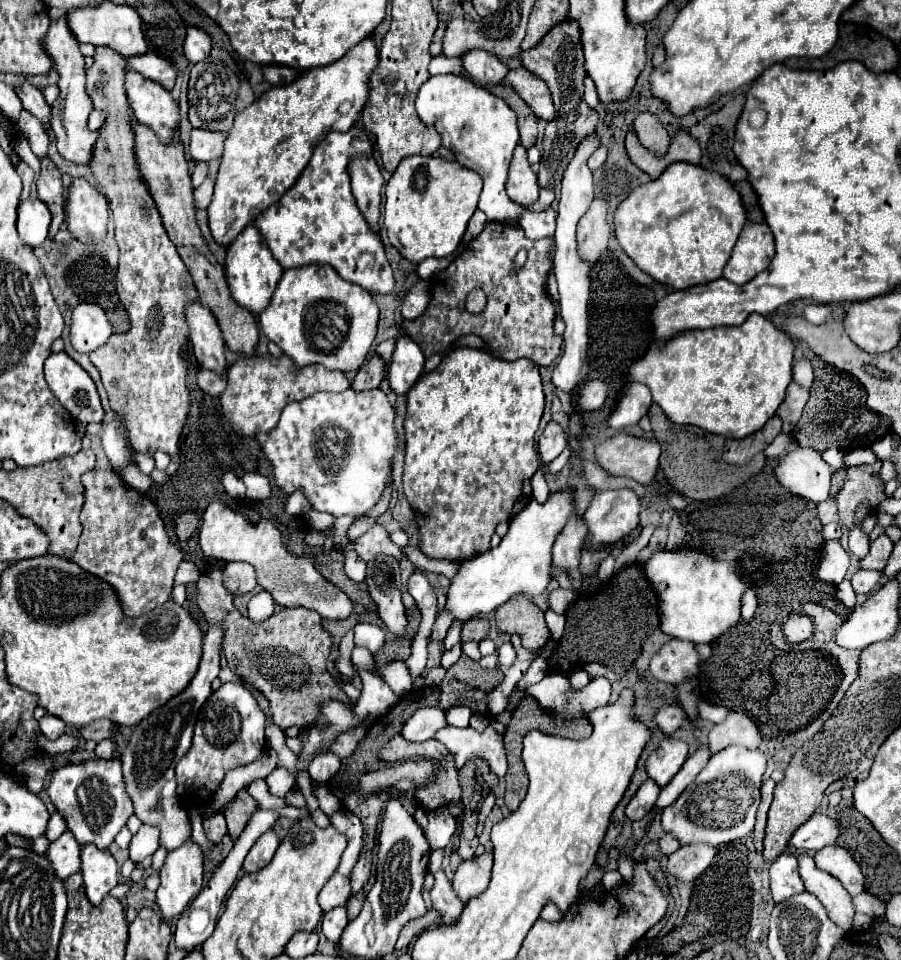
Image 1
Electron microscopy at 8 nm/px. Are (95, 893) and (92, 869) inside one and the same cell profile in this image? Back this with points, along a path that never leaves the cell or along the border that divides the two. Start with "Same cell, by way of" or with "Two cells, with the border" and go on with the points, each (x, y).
Same cell, by way of (94, 893)

